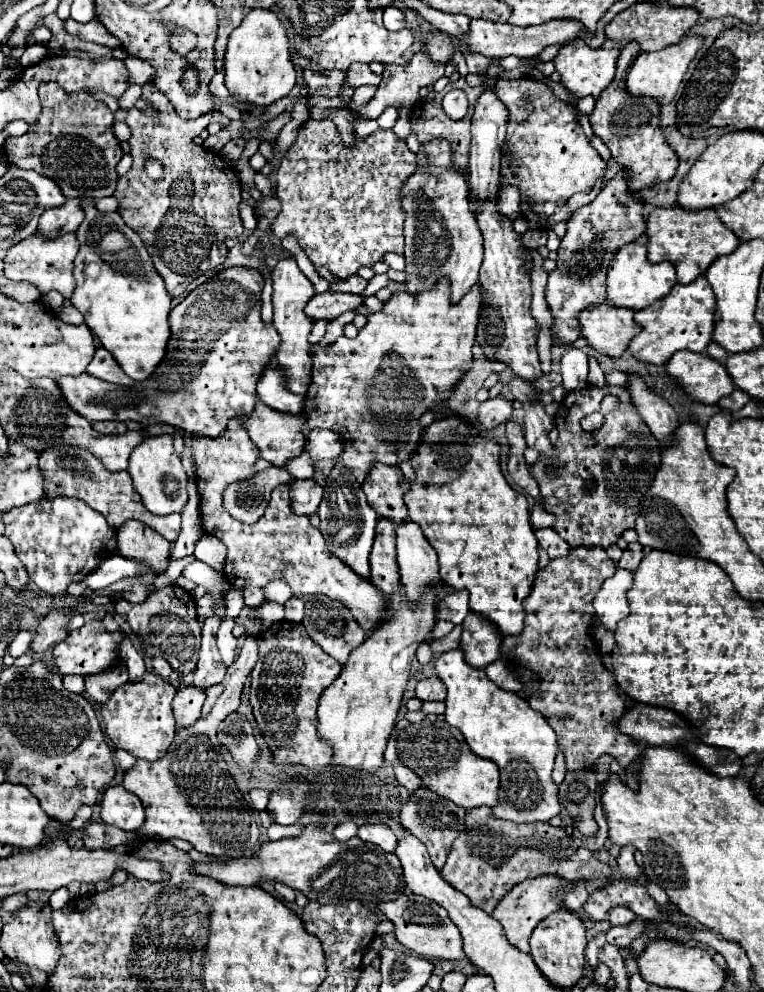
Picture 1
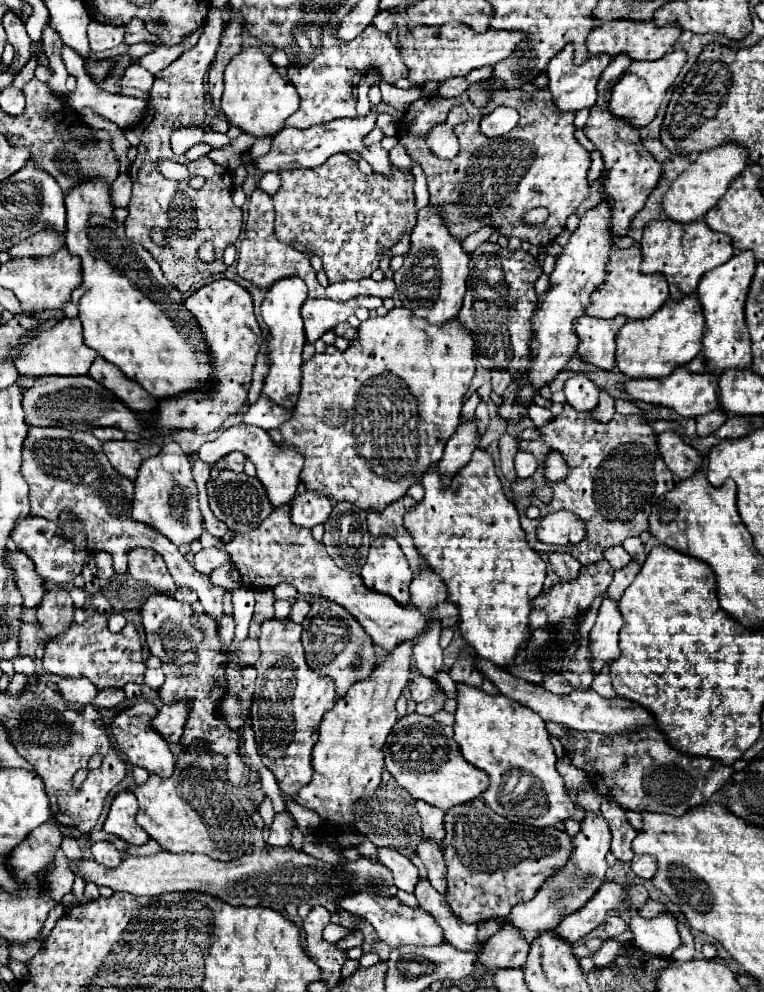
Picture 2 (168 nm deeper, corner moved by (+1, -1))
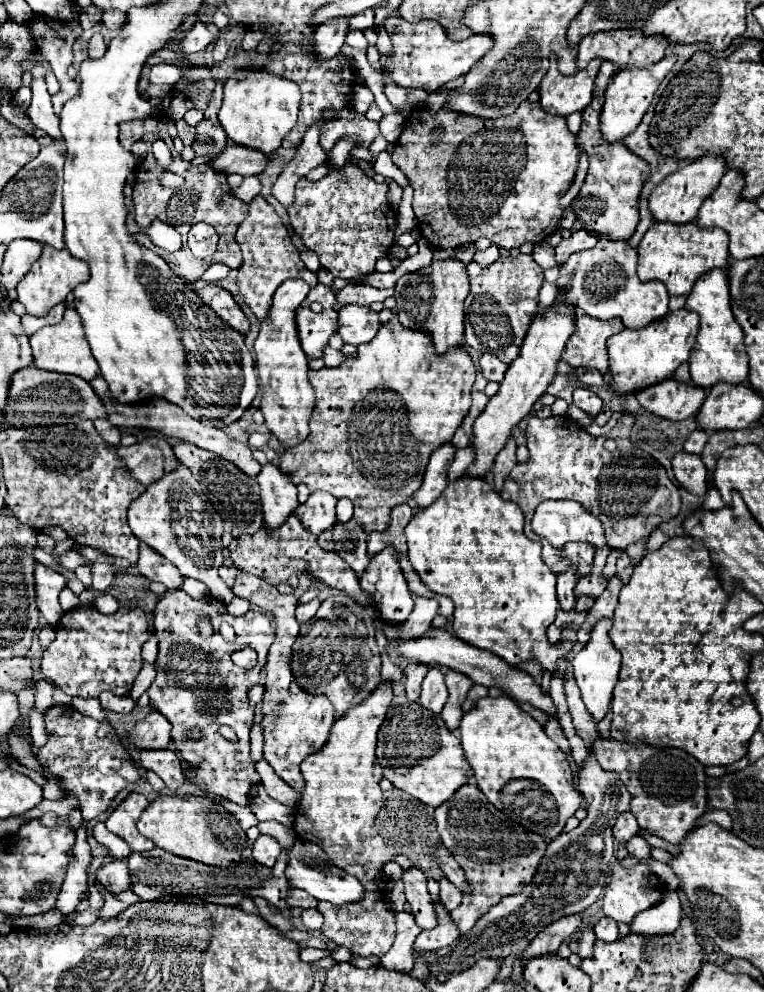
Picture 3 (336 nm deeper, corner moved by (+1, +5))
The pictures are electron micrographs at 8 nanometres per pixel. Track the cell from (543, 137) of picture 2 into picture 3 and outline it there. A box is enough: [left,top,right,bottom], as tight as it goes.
[391,102,579,250]

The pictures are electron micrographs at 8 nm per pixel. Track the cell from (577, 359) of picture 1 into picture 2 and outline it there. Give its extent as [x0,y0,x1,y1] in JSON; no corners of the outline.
[563,374,599,412]

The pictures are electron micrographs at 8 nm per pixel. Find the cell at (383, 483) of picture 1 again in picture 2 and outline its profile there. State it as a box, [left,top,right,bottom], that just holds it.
[367,494,419,570]

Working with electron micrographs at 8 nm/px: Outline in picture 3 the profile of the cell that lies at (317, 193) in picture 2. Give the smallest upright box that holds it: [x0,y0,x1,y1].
[287,162,395,280]

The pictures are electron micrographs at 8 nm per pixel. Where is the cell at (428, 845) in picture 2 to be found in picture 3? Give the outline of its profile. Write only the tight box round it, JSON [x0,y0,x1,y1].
[439,880,463,912]

